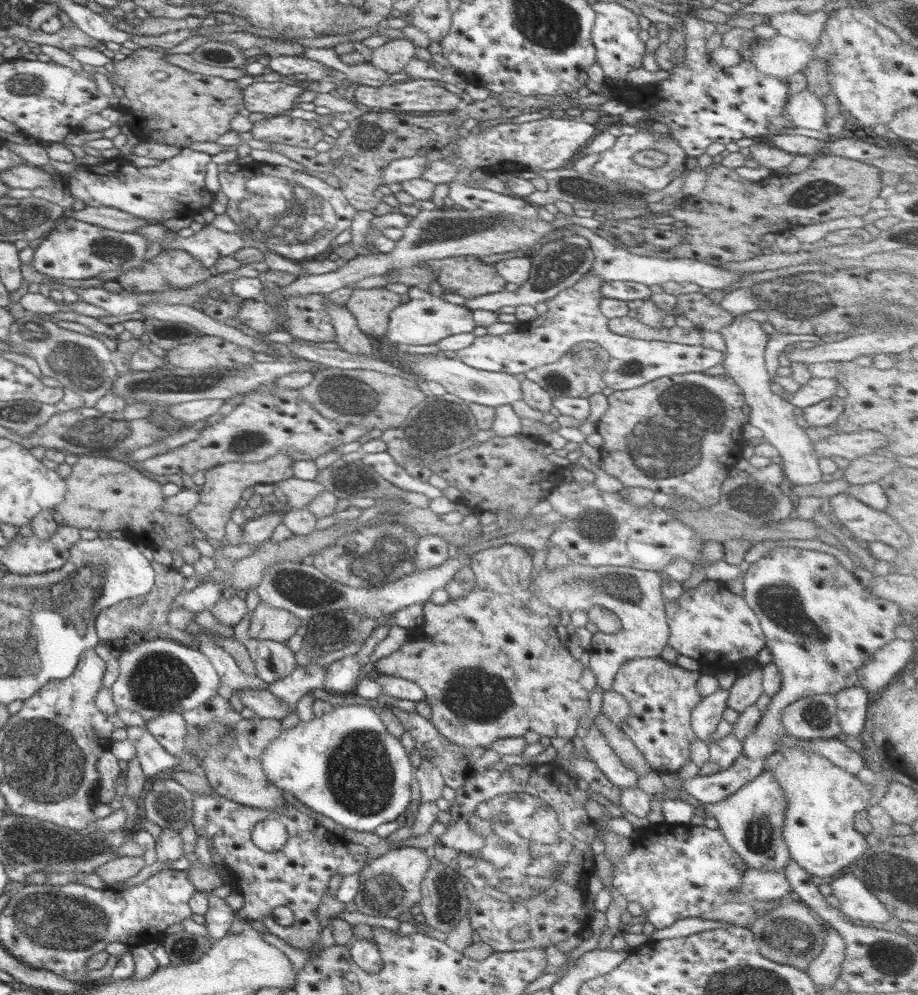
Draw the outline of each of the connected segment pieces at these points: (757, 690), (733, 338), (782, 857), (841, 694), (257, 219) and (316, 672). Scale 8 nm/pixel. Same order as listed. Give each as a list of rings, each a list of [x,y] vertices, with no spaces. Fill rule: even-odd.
[[[755,668],[745,676],[738,677],[727,691],[726,706],[730,710],[739,714],[745,708],[755,705],[762,693],[761,669]]]
[[[738,315],[727,327],[719,328],[719,333],[725,343],[724,359],[722,367],[725,376],[739,386],[750,411],[748,423],[762,432],[762,440],[773,445],[778,452],[778,461],[782,467],[783,475],[794,485],[820,485],[822,472],[818,467],[818,456],[807,434],[801,429],[793,415],[793,405],[789,401],[773,394],[770,390],[770,377],[763,364],[763,350],[768,340],[768,335],[761,329],[755,320]]]
[[[764,770],[721,802],[702,805],[717,821],[717,828],[727,844],[746,863],[748,869],[784,871],[790,859],[782,837],[785,798],[769,770]]]
[[[853,685],[841,689],[834,696],[836,718],[842,735],[857,736],[861,732],[865,716],[871,711],[867,710],[871,702],[867,702],[865,692],[863,687]]]
[[[252,161],[238,167],[234,173],[230,170],[217,173],[220,190],[227,198],[225,215],[237,226],[239,233],[250,237],[255,242],[265,244],[275,254],[289,260],[305,260],[315,254],[329,251],[330,243],[335,237],[350,228],[354,214],[357,212],[347,202],[341,189],[334,188],[316,176],[307,176],[309,172],[293,171],[288,166],[267,165]]]
[[[313,662],[305,666],[296,665],[291,674],[271,682],[267,691],[271,691],[280,702],[295,707],[307,690],[321,687],[323,676],[325,676],[325,666],[321,667]]]

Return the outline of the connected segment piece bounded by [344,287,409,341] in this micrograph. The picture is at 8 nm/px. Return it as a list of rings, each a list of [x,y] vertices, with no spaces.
[[[383,287],[370,290],[355,288],[344,308],[353,316],[357,328],[363,334],[375,341],[383,341],[386,335],[388,313],[393,308],[406,304],[408,300],[406,294],[393,294]]]

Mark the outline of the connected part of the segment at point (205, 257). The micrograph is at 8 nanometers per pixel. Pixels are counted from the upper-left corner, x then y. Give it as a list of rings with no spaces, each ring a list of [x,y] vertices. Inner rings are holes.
[[[207,225],[199,232],[188,238],[181,238],[174,233],[174,239],[164,250],[183,250],[204,268],[214,266],[218,259],[232,257],[235,252],[242,250],[246,243],[234,233],[221,232]]]

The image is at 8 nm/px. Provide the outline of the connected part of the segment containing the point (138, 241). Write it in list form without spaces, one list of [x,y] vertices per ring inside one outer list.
[[[68,214],[65,215],[65,220],[56,222],[55,228],[34,249],[30,265],[36,273],[53,279],[83,280],[109,271],[118,271],[121,274],[144,264],[144,254],[148,246],[148,241],[134,232],[106,230],[73,220]]]

